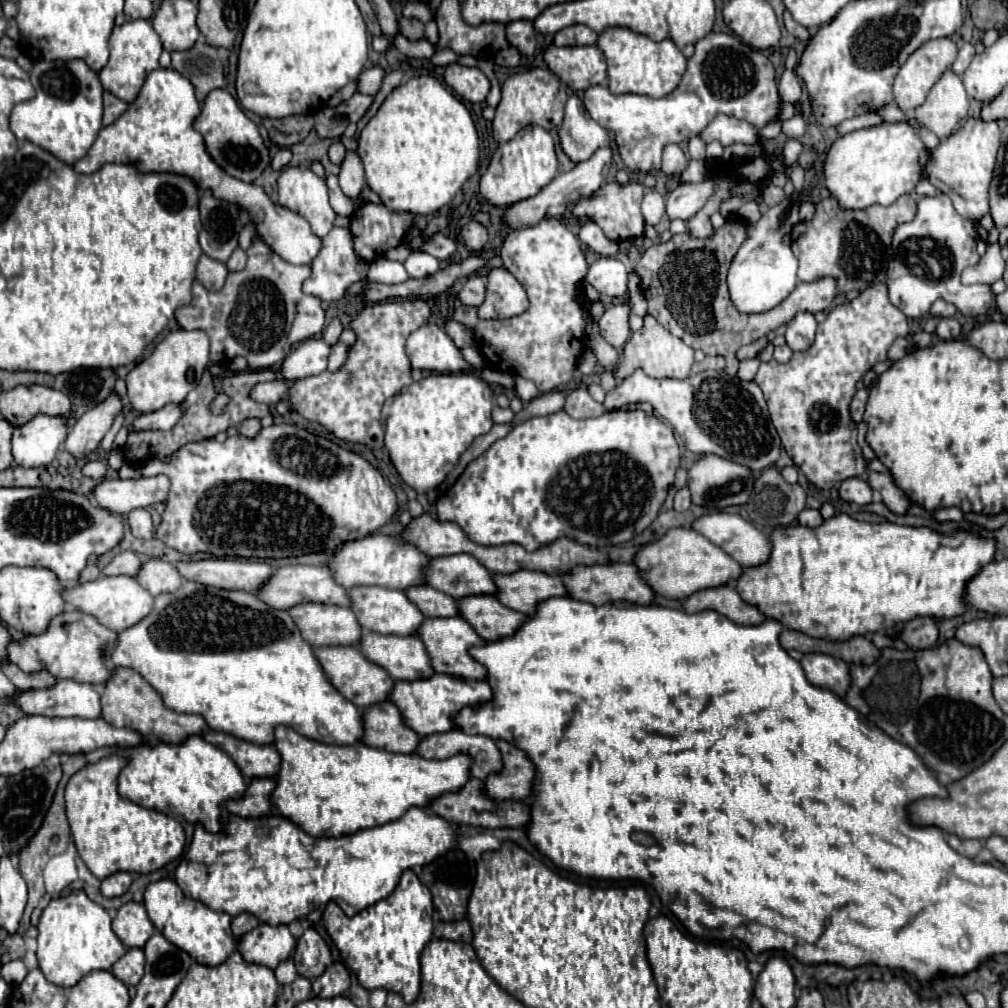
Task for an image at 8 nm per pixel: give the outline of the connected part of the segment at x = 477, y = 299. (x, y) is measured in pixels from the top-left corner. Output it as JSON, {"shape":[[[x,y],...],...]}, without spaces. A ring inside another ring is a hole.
{"shape":[[[472,275],[468,277],[466,285],[462,287],[462,291],[458,293],[458,299],[464,303],[464,305],[472,305],[472,307],[478,307],[486,297],[486,283],[482,277],[478,275]]]}

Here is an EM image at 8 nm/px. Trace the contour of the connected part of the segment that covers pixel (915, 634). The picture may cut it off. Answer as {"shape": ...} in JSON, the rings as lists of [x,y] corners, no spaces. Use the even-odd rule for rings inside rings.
{"shape":[[[916,617],[916,619],[902,625],[900,639],[910,649],[928,649],[936,643],[938,629],[936,629],[932,617]]]}

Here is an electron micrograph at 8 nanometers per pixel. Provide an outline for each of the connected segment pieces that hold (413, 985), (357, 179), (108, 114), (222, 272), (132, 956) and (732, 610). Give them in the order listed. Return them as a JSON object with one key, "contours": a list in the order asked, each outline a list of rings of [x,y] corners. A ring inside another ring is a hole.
{"contours":[[[[408,869],[402,873],[392,895],[374,903],[374,913],[372,907],[368,907],[354,917],[346,917],[344,911],[330,901],[322,917],[342,961],[356,973],[364,989],[382,987],[400,993],[406,1003],[412,1003],[420,993],[420,953],[432,937],[432,913],[432,895],[416,873]]],[[[346,151],[344,161],[340,165],[338,179],[340,179],[342,191],[348,197],[356,199],[356,205],[362,205],[364,201],[358,199],[358,195],[360,195],[360,189],[364,187],[364,169],[362,169],[362,161],[356,151]]],[[[108,91],[104,93],[104,125],[110,125],[112,121],[116,121],[116,117],[120,117],[126,109],[128,109],[128,103],[120,101]]],[[[202,255],[198,259],[198,267],[196,267],[196,279],[210,291],[218,291],[224,287],[224,281],[228,277],[228,269],[224,263]]],[[[128,949],[126,955],[114,963],[112,973],[126,985],[138,985],[138,981],[144,975],[144,951]]],[[[722,585],[716,589],[704,589],[694,595],[690,595],[684,601],[684,611],[686,613],[700,613],[704,609],[718,611],[720,615],[728,617],[730,621],[738,625],[760,625],[766,617],[756,609],[754,605],[748,605],[734,587]]]]}

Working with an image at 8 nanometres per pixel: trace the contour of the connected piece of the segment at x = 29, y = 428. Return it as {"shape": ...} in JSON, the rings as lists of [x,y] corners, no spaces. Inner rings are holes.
{"shape":[[[36,415],[22,427],[14,429],[12,435],[12,455],[14,463],[22,467],[40,467],[50,463],[58,447],[68,435],[68,417],[48,417]]]}

